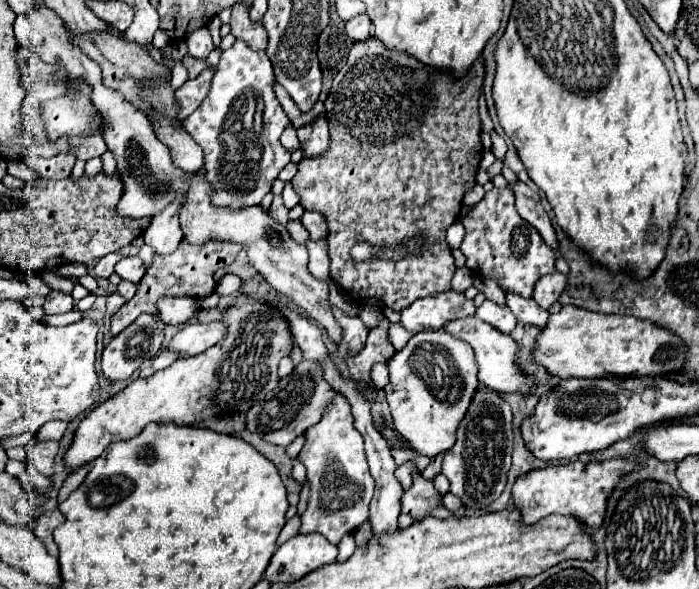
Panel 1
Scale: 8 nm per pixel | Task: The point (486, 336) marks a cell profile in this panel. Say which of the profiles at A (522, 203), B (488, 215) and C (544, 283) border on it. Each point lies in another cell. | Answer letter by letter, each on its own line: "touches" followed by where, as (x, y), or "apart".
A: apart
B: apart
C: apart

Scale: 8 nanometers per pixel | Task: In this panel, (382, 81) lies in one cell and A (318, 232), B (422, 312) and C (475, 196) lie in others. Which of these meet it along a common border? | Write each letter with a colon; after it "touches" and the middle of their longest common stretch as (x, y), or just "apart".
A: touches (323, 217)
B: touches (424, 297)
C: touches (465, 192)

